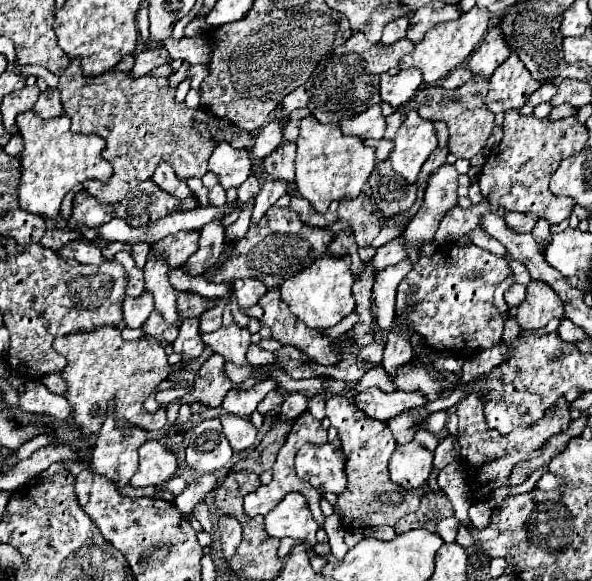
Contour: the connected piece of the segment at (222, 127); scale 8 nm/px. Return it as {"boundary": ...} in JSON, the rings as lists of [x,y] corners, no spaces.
{"boundary":[[[72,60],[60,76],[58,90],[62,94],[64,112],[72,120],[72,132],[98,134],[106,142],[102,156],[112,164],[114,174],[106,184],[84,184],[102,204],[122,200],[132,188],[150,178],[158,162],[168,162],[182,180],[190,176],[202,178],[218,142],[228,140],[238,148],[248,148],[252,144],[248,134],[236,136],[230,122],[224,118],[214,118],[206,110],[190,110],[184,102],[174,102],[174,90],[168,88],[168,78],[132,78],[124,72],[106,72],[90,78],[82,74],[80,62]]]}

